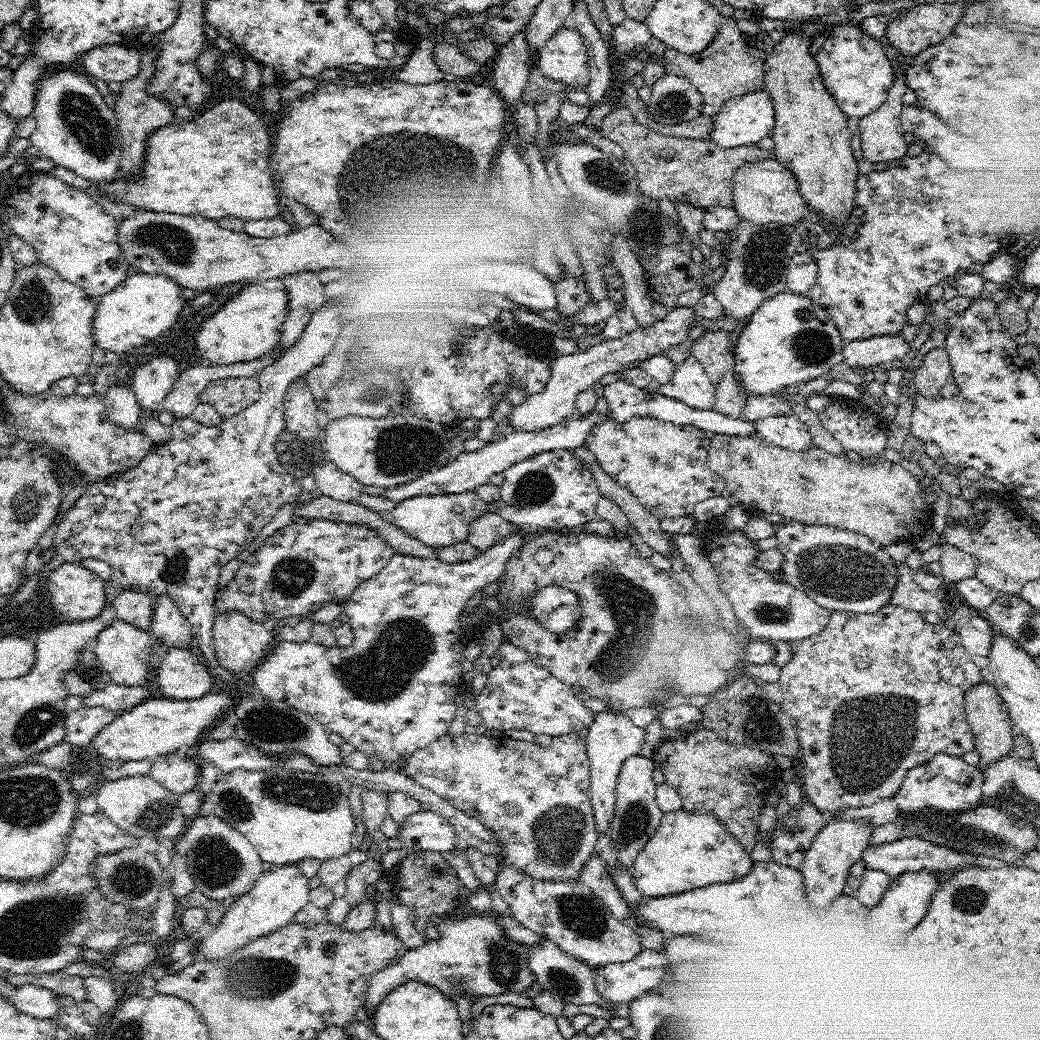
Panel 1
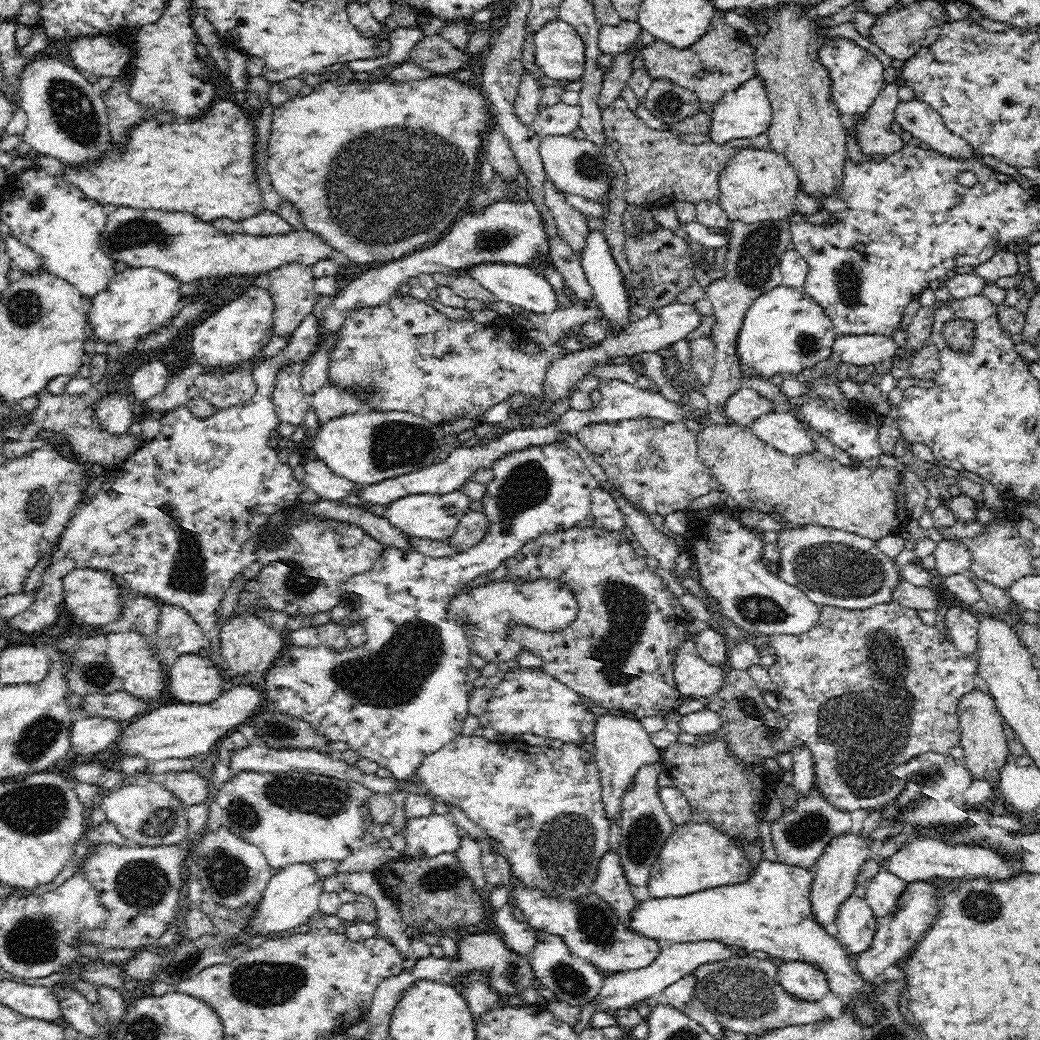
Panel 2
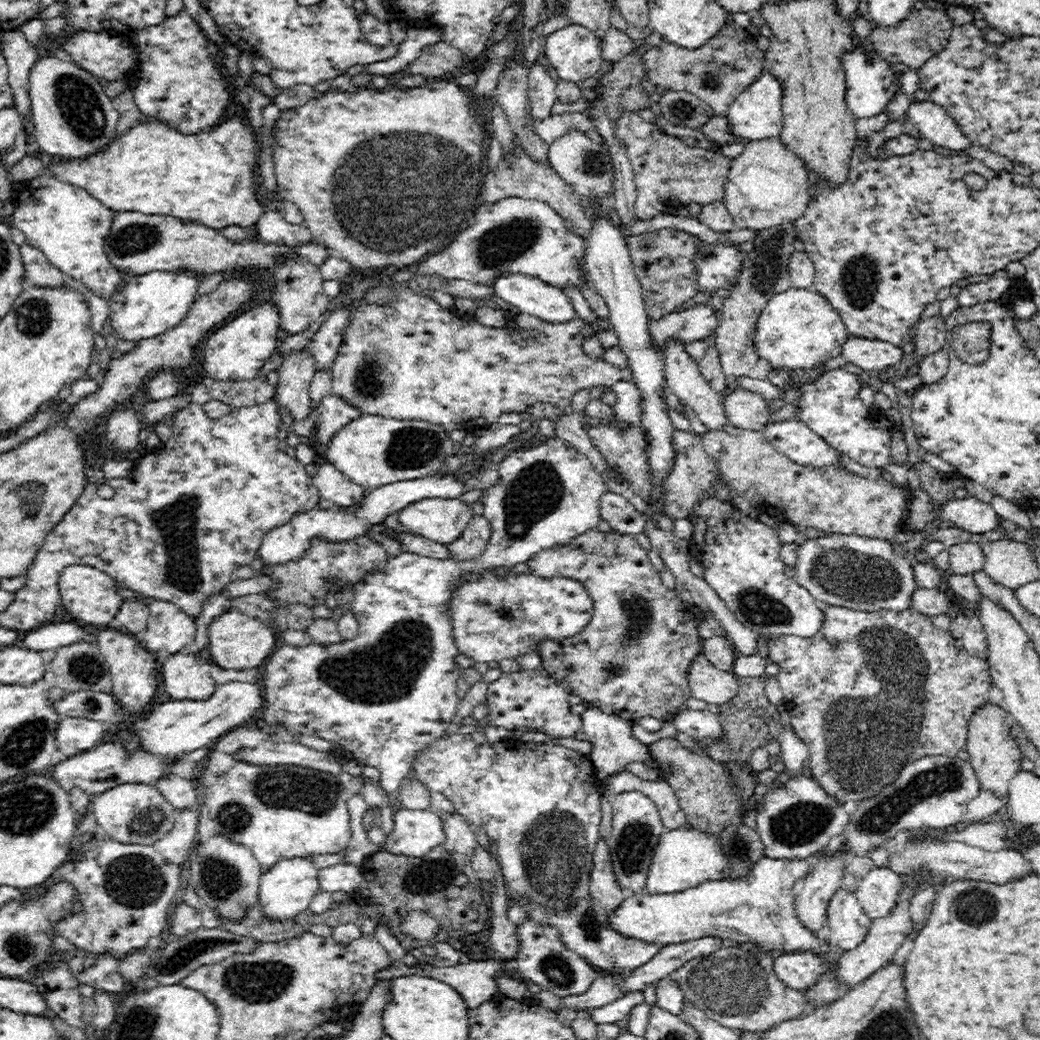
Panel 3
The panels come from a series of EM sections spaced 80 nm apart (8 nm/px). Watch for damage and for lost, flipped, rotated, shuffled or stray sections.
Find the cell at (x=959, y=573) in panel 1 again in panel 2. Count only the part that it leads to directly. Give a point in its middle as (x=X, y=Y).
(x=950, y=558)

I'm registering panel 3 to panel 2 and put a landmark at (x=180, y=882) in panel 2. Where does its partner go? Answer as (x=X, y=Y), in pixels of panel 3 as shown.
(x=171, y=878)

